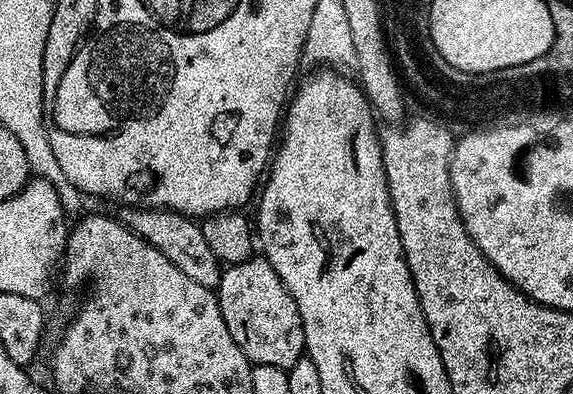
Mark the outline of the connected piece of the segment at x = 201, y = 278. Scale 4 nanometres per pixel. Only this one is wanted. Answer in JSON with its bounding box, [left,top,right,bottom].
[119,206,223,290]

